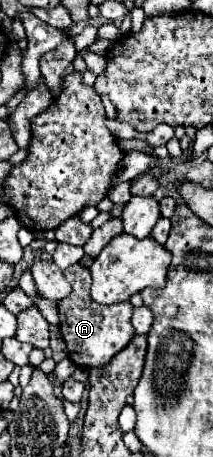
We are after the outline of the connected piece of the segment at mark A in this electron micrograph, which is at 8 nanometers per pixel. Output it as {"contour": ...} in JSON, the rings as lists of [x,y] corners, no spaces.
{"contour":[[[79,262],[69,266],[65,270],[65,278],[71,282],[73,292],[57,302],[59,308],[59,318],[61,318],[61,336],[67,344],[67,354],[69,358],[81,366],[81,368],[101,368],[105,366],[119,350],[123,350],[131,338],[135,336],[135,330],[131,326],[131,314],[133,314],[133,304],[131,302],[119,302],[111,306],[103,306],[91,300],[91,272],[89,268],[81,266]]]}

